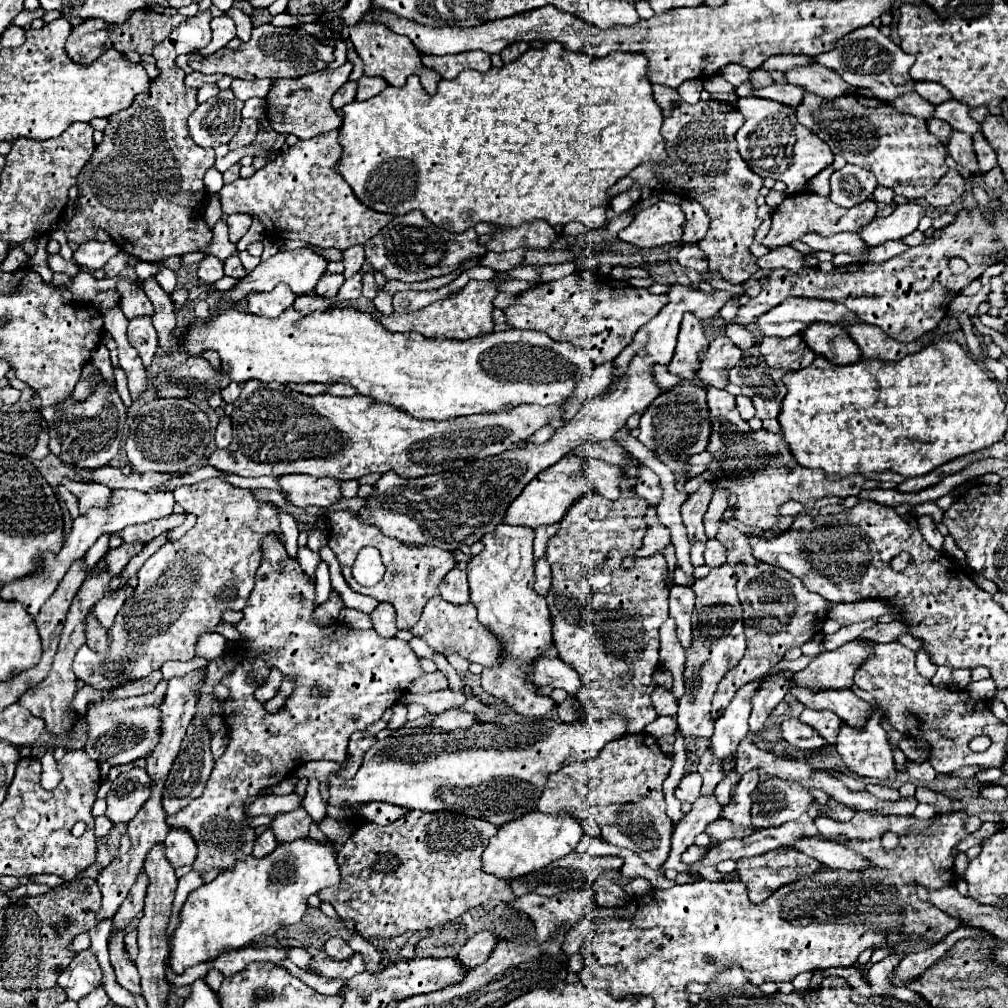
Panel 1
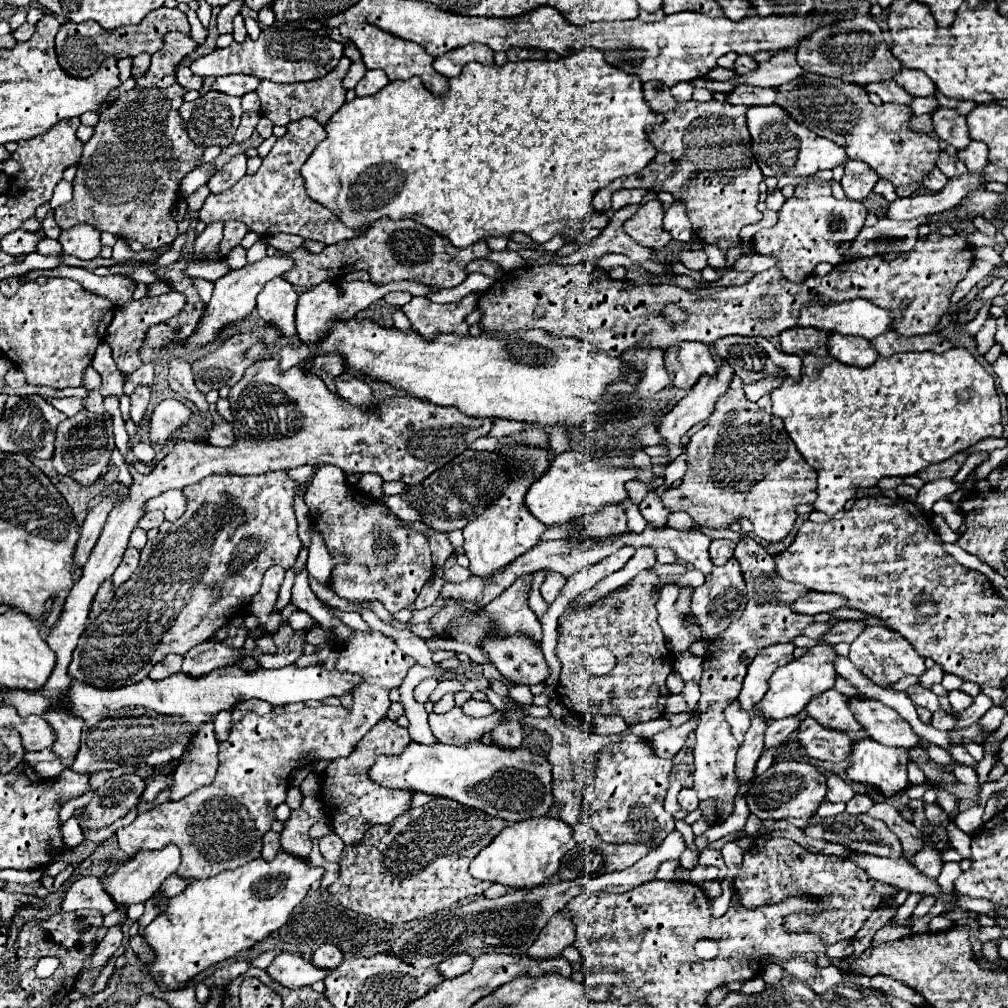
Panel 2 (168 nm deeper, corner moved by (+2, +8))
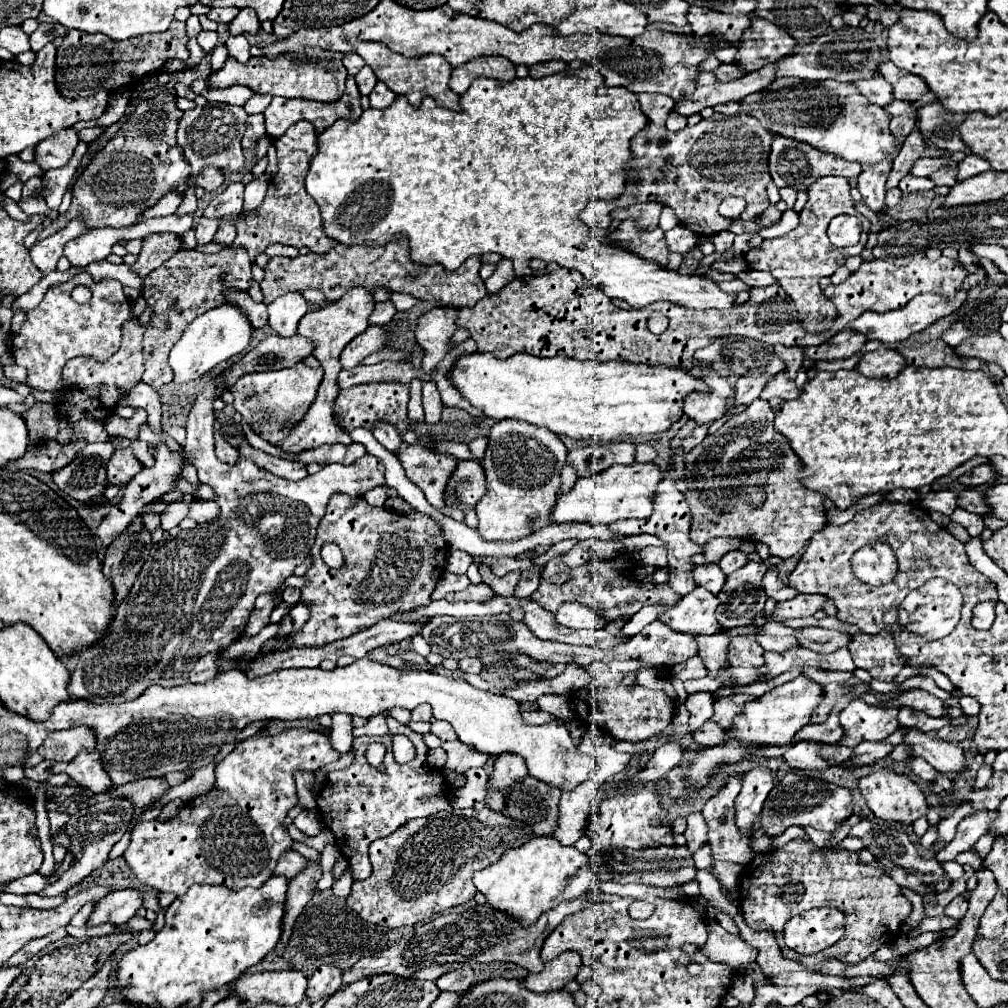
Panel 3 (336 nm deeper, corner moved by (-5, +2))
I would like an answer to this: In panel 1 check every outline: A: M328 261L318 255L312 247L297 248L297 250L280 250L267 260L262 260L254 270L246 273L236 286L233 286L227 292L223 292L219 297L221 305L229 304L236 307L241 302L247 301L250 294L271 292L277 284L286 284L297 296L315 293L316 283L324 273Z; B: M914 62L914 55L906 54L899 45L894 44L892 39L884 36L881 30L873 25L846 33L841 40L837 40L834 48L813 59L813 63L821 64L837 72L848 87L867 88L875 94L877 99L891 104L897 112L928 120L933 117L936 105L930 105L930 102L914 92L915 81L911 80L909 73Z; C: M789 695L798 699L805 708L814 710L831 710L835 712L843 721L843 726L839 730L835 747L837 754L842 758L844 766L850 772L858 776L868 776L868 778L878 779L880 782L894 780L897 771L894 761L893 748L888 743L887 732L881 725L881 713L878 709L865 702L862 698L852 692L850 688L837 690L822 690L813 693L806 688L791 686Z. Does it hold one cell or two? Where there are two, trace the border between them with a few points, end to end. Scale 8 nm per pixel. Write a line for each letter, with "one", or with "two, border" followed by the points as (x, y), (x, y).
A: one
B: two, border (913, 91), (899, 95), (888, 102)
C: two, border (872, 708), (870, 715), (861, 727), (843, 723)

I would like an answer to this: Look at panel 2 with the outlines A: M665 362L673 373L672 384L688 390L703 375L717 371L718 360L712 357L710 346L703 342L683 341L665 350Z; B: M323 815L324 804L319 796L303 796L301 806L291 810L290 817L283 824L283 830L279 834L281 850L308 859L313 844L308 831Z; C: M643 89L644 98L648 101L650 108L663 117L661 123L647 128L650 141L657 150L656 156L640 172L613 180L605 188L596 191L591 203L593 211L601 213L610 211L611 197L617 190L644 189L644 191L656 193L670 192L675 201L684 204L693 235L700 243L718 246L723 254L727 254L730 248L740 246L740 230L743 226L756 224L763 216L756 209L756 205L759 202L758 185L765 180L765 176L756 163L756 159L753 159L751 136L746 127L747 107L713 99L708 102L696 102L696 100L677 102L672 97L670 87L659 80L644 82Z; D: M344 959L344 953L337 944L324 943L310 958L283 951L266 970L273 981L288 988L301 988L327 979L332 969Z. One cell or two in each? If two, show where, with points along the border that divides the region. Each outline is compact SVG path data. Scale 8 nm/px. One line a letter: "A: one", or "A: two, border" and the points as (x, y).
A: one
B: one
C: one
D: two, border (310, 958), (316, 965), (331, 969)

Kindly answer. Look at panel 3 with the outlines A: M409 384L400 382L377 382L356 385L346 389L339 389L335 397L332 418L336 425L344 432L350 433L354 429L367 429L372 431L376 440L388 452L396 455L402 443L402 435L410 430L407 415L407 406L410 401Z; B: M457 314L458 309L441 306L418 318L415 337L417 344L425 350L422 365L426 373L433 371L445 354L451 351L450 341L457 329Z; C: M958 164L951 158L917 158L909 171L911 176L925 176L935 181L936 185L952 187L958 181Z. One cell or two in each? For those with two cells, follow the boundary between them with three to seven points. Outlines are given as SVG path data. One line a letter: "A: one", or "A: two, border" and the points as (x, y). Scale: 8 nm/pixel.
A: two, border (373, 430), (373, 427), (379, 421), (385, 421), (391, 424), (401, 435)
B: one
C: two, border (955, 169), (943, 166), (927, 175)

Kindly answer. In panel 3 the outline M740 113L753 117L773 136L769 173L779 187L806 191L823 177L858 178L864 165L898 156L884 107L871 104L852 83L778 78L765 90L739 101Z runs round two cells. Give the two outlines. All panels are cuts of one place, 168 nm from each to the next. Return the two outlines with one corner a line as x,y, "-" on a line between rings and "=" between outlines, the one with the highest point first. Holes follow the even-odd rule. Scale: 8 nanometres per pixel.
778,78
765,90
755,91
739,101
740,113
753,117
774,137
804,142
820,152
836,154
862,166
892,160
898,156
895,138
884,107
871,104
852,83
836,80
=
774,136
768,166
772,182
779,187
791,187
796,192
808,190
813,182
819,181
823,177
858,178
863,167
860,163
836,157
836,154
812,149
809,145
804,145
804,142
790,141
785,137

